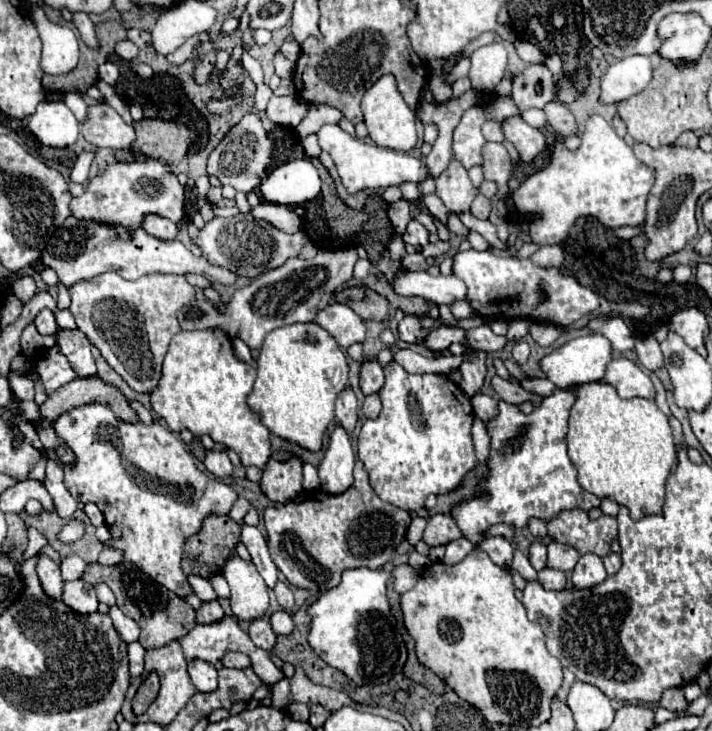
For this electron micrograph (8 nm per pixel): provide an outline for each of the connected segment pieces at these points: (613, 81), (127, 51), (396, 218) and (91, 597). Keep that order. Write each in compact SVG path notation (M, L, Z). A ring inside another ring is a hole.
M631 55L613 63L601 83L601 101L619 103L631 95L637 95L647 87L651 75L651 59L645 55Z
M123 39L123 41L119 41L119 43L117 43L117 47L115 47L115 53L117 53L121 59L125 59L125 61L131 61L131 59L135 59L135 57L137 57L139 49L137 49L137 45L133 45L131 41Z
M397 201L397 203L393 203L393 205L389 207L389 219L391 219L395 231L397 231L399 235L403 235L407 223L411 221L409 205L405 205L405 201Z
M75 579L75 581L65 583L65 591L63 591L63 597L61 599L73 611L83 613L83 615L95 613L97 611L97 605L99 605L93 585L85 583L83 579Z

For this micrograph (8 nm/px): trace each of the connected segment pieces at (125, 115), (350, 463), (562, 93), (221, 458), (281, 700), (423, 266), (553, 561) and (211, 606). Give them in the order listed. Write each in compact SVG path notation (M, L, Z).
M100 79L95 85L101 91L103 100L113 107L127 124L132 124L133 119L130 114L129 106L116 94L115 90Z
M337 423L329 435L325 457L319 465L321 489L327 493L341 493L353 483L355 453L351 447L349 433Z
M563 77L557 85L557 97L561 103L573 103L575 101L575 87L573 87L573 81L569 77Z
M215 449L207 451L207 457L203 463L207 471L211 471L215 477L229 477L233 473L233 465L225 451L215 451Z
M283 679L273 686L271 706L275 709L287 709L289 705L289 679Z
M421 253L405 255L399 265L401 265L403 271L427 271L427 261L425 261L425 257Z
M551 541L547 545L547 567L551 567L551 569L573 571L577 559L579 559L579 553L571 545L557 543L557 541Z
M205 601L197 609L197 623L215 623L219 619L223 619L223 609L219 601Z

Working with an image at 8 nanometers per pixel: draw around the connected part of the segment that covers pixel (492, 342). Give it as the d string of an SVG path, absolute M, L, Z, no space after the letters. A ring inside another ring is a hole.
M481 325L467 333L467 341L473 349L483 349L491 353L491 351L501 351L509 339L505 335L495 335L489 325Z

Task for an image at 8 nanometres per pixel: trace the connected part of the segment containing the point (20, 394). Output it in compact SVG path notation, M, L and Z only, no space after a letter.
M26 375L12 376L9 381L14 393L20 400L34 400L34 382Z

